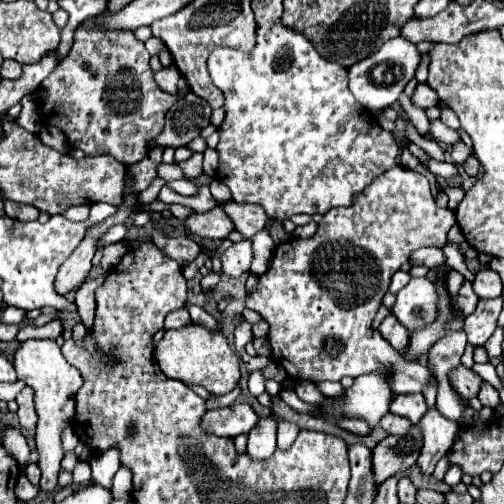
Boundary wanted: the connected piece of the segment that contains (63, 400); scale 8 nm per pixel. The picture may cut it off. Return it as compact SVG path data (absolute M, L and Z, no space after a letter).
M26 340L14 354L14 368L18 378L34 390L34 406L38 410L36 426L36 450L40 454L38 466L42 470L40 490L54 492L58 488L60 462L64 456L62 450L62 432L74 424L76 416L76 392L84 384L80 370L76 370L62 354L60 346L54 340Z

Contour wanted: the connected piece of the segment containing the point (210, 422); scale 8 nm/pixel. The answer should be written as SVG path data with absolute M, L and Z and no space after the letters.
M232 404L226 408L212 410L212 418L202 418L200 426L214 436L228 436L234 438L238 434L246 434L256 426L258 416L248 404Z

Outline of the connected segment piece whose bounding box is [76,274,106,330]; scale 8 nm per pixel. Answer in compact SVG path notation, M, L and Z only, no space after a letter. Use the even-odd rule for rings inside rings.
M106 274L96 276L92 280L86 280L78 290L76 290L76 306L78 306L78 314L82 318L82 324L90 330L94 326L94 314L96 314L96 298L94 292L98 286L102 286L106 282Z

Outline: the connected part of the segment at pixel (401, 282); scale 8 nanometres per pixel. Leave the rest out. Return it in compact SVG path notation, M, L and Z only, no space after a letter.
M398 270L394 276L392 276L392 282L390 282L390 292L392 294L396 294L400 288L404 288L406 284L408 284L408 280L410 280L410 276L406 274L406 272L402 272L402 270Z

